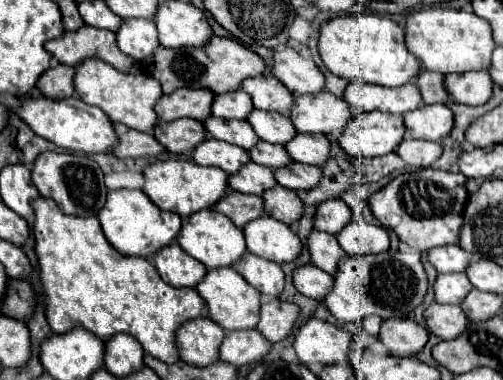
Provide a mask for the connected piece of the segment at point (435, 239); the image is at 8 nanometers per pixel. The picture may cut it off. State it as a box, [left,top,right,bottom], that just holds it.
[369,168,469,252]

